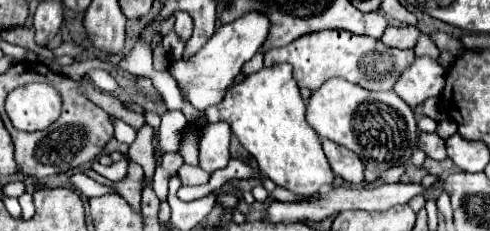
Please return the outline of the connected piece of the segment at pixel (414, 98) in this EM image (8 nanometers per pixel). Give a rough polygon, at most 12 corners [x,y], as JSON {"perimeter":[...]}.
{"perimeter":[[416,56],[394,84],[408,106],[440,96],[444,68]]}

